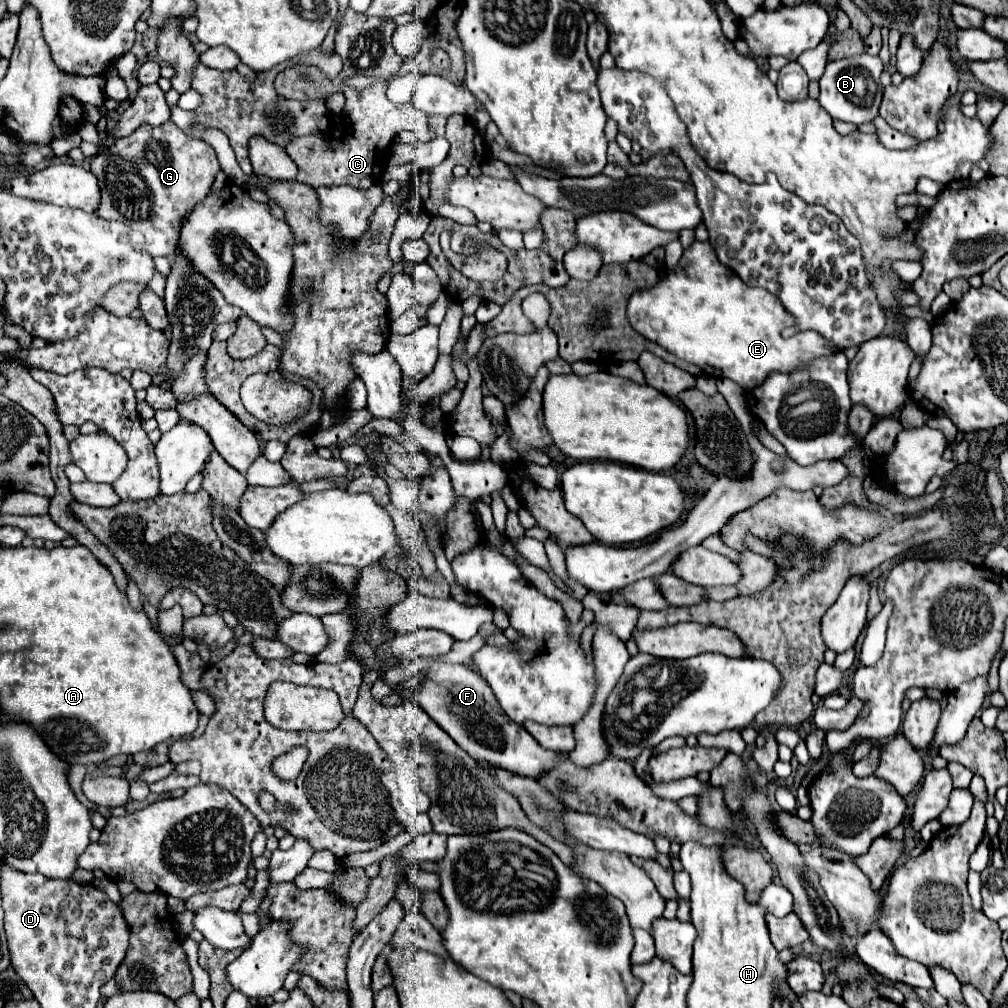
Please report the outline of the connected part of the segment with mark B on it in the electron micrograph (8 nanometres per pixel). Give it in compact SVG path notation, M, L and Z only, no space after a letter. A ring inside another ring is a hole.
M858 54L858 56L832 60L826 64L826 70L820 78L818 102L836 120L852 122L852 124L872 122L878 116L878 106L882 100L882 86L878 80L880 74L882 74L880 56Z

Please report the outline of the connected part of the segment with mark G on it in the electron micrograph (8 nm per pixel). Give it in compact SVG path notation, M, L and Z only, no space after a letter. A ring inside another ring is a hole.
M172 122L160 126L140 124L130 136L116 140L112 146L92 156L88 164L90 172L98 178L102 190L96 214L108 220L120 220L124 224L130 224L134 230L142 232L150 256L172 256L176 252L174 248L180 236L180 220L190 212L190 208L196 206L198 200L202 200L210 192L214 178L220 170L216 152L202 140L184 136L184 132L180 132Z

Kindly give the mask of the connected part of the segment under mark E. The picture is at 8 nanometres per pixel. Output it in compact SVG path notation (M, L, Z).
M698 240L684 250L678 266L662 268L658 272L658 282L652 288L632 292L628 300L628 322L638 334L660 344L674 356L696 364L698 368L702 368L702 372L714 378L730 378L744 390L760 386L770 372L792 372L808 360L832 354L836 350L834 344L828 344L814 330L798 332L790 338L784 338L782 330L792 326L794 320L792 316L788 316L788 312L784 312L780 300L776 300L776 296L772 296L764 288L748 288L748 284L744 284L736 276L736 272L720 264L710 242Z

